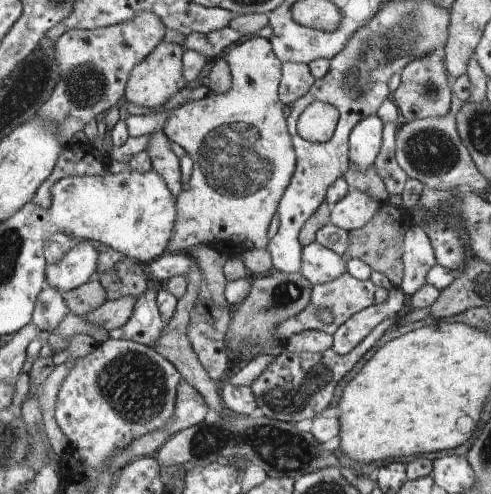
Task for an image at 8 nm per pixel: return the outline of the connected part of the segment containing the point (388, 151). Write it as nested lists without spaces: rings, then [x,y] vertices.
[[[386,122],[383,124],[381,148],[375,159],[378,175],[384,181],[389,194],[401,194],[408,180],[406,172],[398,165],[395,158],[395,143],[398,130],[399,123]]]

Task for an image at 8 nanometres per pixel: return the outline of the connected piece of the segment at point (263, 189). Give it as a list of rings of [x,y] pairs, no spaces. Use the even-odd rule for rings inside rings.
[[[253,36],[245,38],[241,42],[233,45],[224,54],[226,63],[231,71],[231,88],[222,95],[210,94],[204,99],[198,101],[192,101],[186,103],[176,110],[170,110],[171,116],[166,122],[163,129],[163,136],[167,137],[171,142],[179,144],[186,151],[186,153],[192,158],[194,167],[191,173],[191,180],[184,184],[183,190],[177,197],[177,224],[175,226],[175,232],[173,233],[172,242],[169,245],[170,252],[189,252],[190,248],[196,245],[208,245],[212,248],[223,249],[228,253],[240,254],[243,251],[251,249],[267,249],[270,246],[268,239],[268,229],[272,218],[278,210],[279,203],[283,199],[283,195],[287,191],[287,187],[291,185],[290,178],[294,173],[294,166],[298,165],[298,154],[294,154],[294,140],[291,138],[291,134],[288,134],[286,130],[286,118],[282,114],[282,104],[278,100],[278,84],[280,78],[283,78],[283,71],[280,70],[280,59],[276,56],[274,48],[266,38],[260,38]]]

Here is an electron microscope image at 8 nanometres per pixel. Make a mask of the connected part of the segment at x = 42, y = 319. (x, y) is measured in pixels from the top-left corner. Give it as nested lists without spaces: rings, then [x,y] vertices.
[[[48,283],[39,294],[32,323],[38,328],[39,332],[53,331],[58,328],[63,318],[71,313],[67,303],[63,300],[62,292]]]

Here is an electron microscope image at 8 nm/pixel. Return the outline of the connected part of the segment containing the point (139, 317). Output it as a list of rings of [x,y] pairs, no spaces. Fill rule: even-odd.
[[[150,282],[150,286],[146,288],[146,291],[138,298],[131,320],[125,326],[110,331],[110,337],[112,339],[123,339],[126,341],[141,343],[146,347],[156,345],[159,337],[167,326],[167,320],[162,317],[157,306],[157,292],[158,289],[156,284]]]

